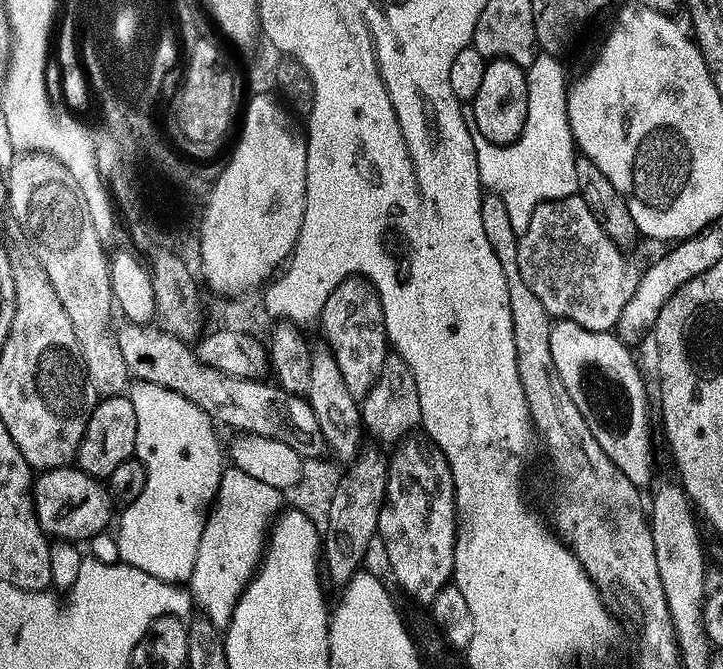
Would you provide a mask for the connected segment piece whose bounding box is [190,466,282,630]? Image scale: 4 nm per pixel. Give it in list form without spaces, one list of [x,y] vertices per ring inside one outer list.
[[[234,466],[225,467],[216,491],[216,499],[212,501],[208,519],[204,522],[202,542],[198,542],[198,558],[194,558],[194,570],[190,581],[192,596],[196,599],[197,606],[204,611],[201,612],[203,619],[210,621],[216,628],[227,629],[229,622],[232,621],[238,598],[244,593],[244,587],[256,575],[256,569],[259,568],[264,555],[266,537],[282,508],[280,496],[282,496],[281,489],[266,486],[266,482],[258,482],[258,478],[250,478],[250,474]]]

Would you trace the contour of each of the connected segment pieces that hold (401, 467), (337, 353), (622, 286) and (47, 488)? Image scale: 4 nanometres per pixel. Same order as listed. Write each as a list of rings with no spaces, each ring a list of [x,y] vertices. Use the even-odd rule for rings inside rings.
[[[408,438],[391,453],[388,461],[388,481],[384,505],[378,514],[378,544],[384,547],[384,556],[392,567],[392,576],[400,583],[402,591],[413,596],[418,603],[430,606],[438,594],[454,576],[454,550],[458,535],[456,487],[452,471],[442,450],[427,439]]]
[[[363,278],[343,280],[326,298],[326,306],[320,311],[319,327],[324,327],[323,339],[332,351],[334,361],[350,394],[363,398],[374,386],[378,374],[382,374],[382,362],[390,354],[390,345],[384,325],[384,307],[375,288]]]
[[[566,194],[557,200],[542,202],[537,208],[527,213],[528,229],[518,236],[518,268],[522,278],[530,290],[538,297],[538,302],[546,306],[549,316],[556,320],[578,322],[586,330],[610,332],[615,329],[618,314],[622,314],[622,306],[630,302],[630,296],[640,282],[641,269],[628,260],[621,245],[615,244],[598,226],[598,218],[590,214],[590,206],[579,194]]]
[[[78,466],[41,471],[32,486],[32,501],[40,529],[45,536],[56,540],[91,541],[93,536],[105,531],[109,527],[107,524],[114,520],[112,493],[97,477],[87,476]]]

